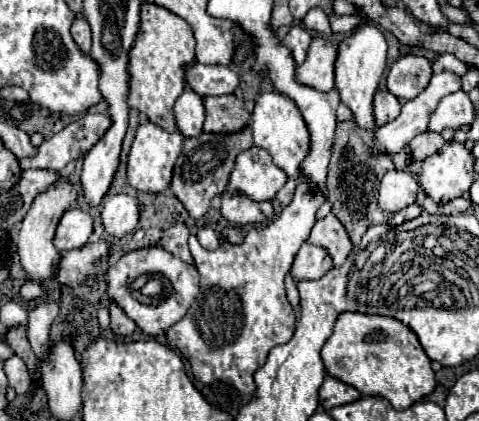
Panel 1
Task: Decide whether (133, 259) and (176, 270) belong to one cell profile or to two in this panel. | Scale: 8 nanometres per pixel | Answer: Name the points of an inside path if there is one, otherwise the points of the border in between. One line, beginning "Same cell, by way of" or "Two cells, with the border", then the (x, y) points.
Same cell, by way of (140, 268)

